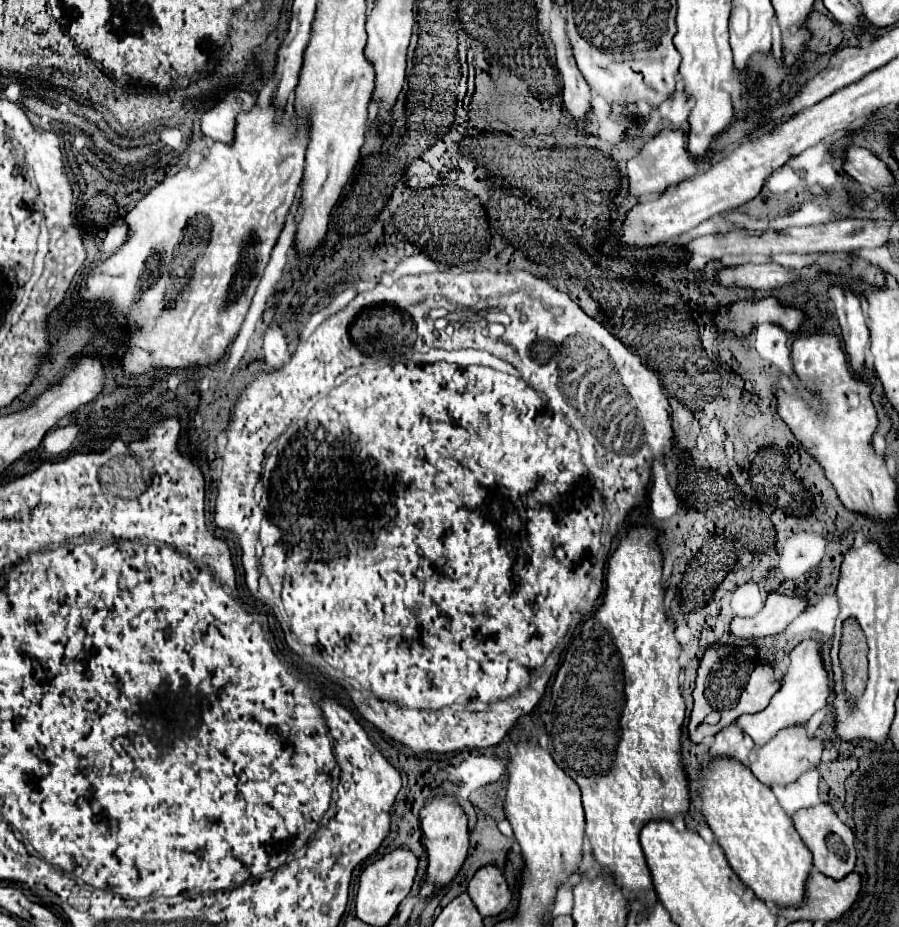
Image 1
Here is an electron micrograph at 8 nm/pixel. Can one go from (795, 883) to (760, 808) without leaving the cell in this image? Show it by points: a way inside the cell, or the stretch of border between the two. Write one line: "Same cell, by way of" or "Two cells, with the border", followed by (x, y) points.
Same cell, by way of (774, 843)

